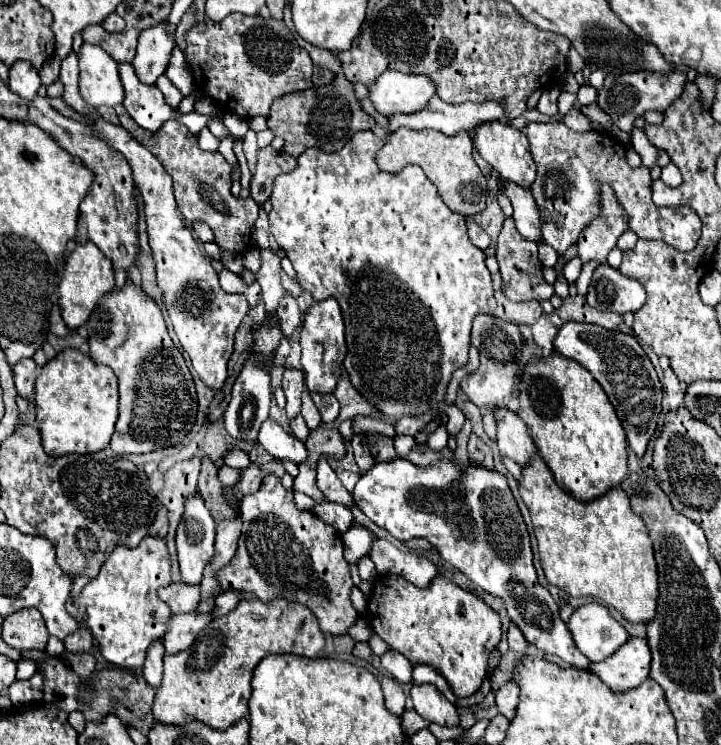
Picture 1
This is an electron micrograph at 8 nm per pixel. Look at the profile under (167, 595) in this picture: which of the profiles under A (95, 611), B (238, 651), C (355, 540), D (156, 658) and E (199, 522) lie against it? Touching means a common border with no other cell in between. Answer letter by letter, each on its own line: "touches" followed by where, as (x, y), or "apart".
A: touches (161, 598)
B: apart
C: apart
D: apart
E: touches (190, 584)

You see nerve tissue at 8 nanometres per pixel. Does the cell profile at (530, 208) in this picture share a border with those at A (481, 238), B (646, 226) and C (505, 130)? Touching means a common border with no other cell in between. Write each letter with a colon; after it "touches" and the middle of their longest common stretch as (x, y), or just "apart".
A: apart
B: touches (538, 212)
C: touches (516, 183)

